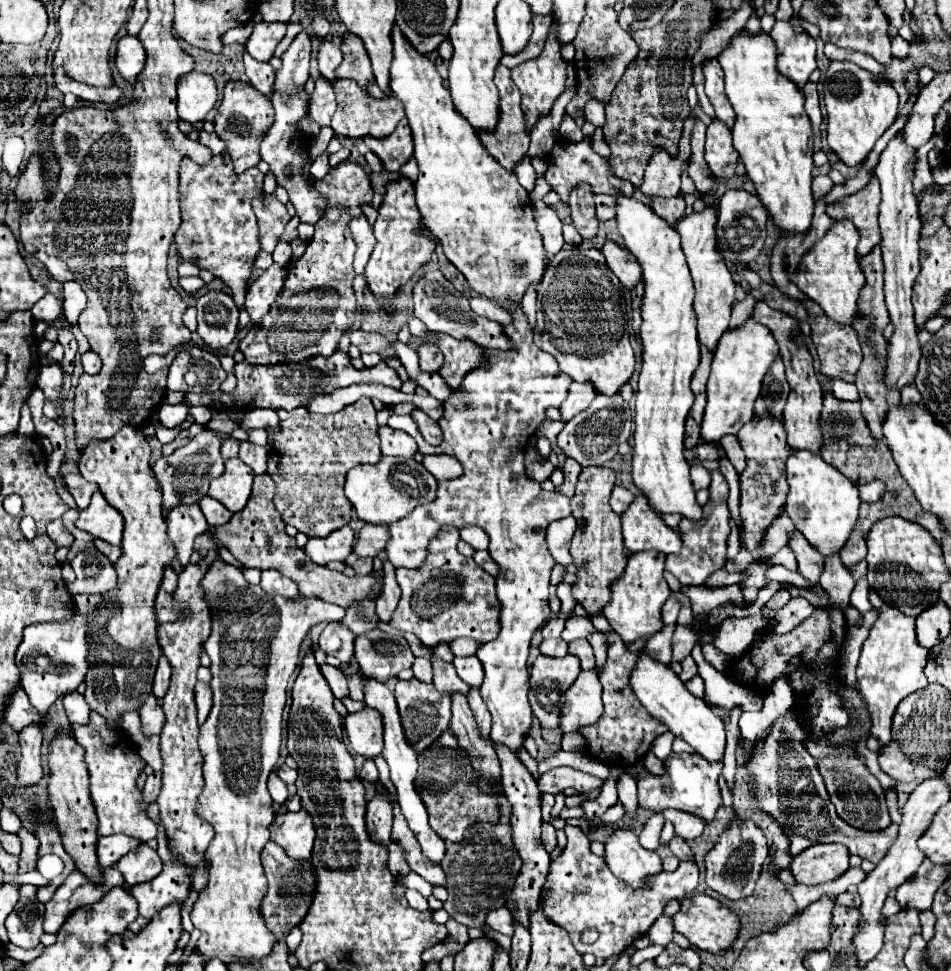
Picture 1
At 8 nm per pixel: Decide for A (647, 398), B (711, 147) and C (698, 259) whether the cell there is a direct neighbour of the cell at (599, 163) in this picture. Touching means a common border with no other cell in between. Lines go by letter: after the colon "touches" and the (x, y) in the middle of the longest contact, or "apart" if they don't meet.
A: touches (623, 193)
B: apart
C: apart

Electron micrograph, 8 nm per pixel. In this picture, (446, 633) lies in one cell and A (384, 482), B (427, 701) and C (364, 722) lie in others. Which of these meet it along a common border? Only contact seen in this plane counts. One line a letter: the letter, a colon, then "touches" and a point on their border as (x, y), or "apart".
A: apart
B: apart
C: apart

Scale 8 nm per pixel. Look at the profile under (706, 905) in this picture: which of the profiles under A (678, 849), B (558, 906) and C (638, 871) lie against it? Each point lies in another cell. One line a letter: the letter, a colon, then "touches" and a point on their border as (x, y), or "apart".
A: apart
B: touches (689, 896)
C: apart

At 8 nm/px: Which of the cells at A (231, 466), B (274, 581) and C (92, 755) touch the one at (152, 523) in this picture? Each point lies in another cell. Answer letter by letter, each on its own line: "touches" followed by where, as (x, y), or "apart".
A: apart
B: apart
C: touches (106, 720)

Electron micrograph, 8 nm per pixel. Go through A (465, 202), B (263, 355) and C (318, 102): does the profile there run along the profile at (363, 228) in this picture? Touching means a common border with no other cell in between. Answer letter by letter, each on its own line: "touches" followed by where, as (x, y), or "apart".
A: apart
B: touches (354, 243)
C: apart

